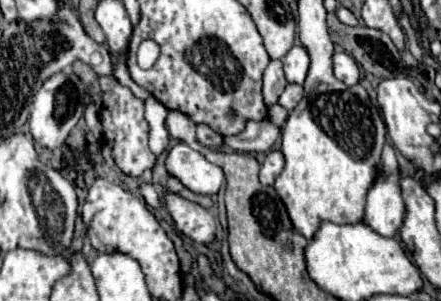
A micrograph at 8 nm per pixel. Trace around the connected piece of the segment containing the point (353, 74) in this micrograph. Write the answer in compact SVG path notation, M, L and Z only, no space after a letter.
M347 52L333 54L333 74L337 80L353 86L359 82L359 66Z

